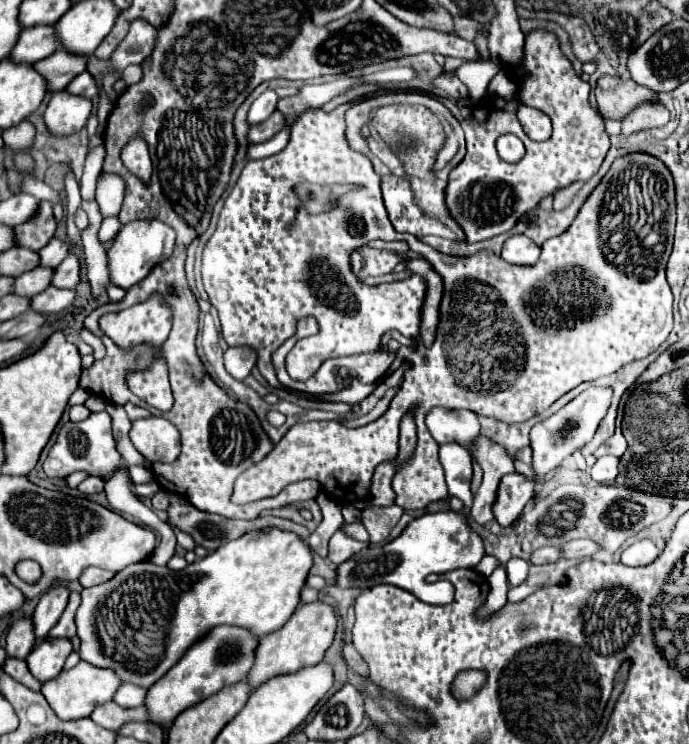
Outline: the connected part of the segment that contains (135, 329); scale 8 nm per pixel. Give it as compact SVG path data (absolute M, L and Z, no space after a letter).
M152 293L148 297L148 301L142 301L142 303L136 303L132 305L130 309L126 311L120 311L118 315L102 315L100 317L100 329L120 347L120 349L134 349L136 345L145 342L156 349L160 350L162 345L164 345L165 339L167 339L171 327L172 327L172 309L164 303L164 299L156 293Z

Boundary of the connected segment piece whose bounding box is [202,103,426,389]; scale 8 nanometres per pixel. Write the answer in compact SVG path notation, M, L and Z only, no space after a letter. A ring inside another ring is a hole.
M351 103L342 104L330 113L322 109L302 111L290 127L290 141L286 149L266 159L248 161L224 203L214 235L208 239L202 251L202 283L210 297L210 303L218 309L222 335L226 343L232 347L252 347L258 355L256 365L262 377L270 383L270 387L276 389L282 385L274 375L270 355L280 347L280 343L284 343L288 337L294 335L296 319L300 317L308 317L308 315L318 317L320 333L299 340L287 356L287 371L291 378L299 381L309 379L310 375L314 375L314 371L330 357L358 355L384 349L380 343L381 337L392 329L400 331L406 337L418 339L420 305L426 292L425 281L418 275L411 275L398 283L366 287L350 271L350 253L356 247L370 243L374 239L384 239L384 241L400 239L400 233L394 231L384 207L380 175L376 175L368 157L348 147L345 113L351 105ZM302 181L314 181L321 185L357 184L362 185L362 189L346 193L340 199L340 205L328 213L308 215L300 207L292 191L292 187Z

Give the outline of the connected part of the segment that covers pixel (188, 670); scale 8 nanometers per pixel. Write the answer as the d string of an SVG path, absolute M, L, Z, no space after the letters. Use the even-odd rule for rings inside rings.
M220 625L220 629L214 629L208 641L200 641L200 645L196 645L196 649L192 649L192 653L188 653L188 657L184 657L184 661L180 661L180 665L176 665L168 677L164 677L164 681L156 681L156 685L148 689L144 699L148 721L166 727L180 711L200 703L226 685L242 681L252 667L254 649L256 637L252 637L248 629L236 629L232 625Z

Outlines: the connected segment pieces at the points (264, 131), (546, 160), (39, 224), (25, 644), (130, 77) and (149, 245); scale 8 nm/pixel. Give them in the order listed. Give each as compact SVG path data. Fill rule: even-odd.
M275 110L264 122L254 125L248 133L250 143L262 143L272 139L285 125L285 118L279 110Z
M528 33L524 59L512 69L512 73L522 79L518 89L520 101L544 111L550 117L554 131L552 137L542 143L528 139L516 119L514 103L492 95L486 95L476 105L476 121L462 121L462 129L466 133L466 157L450 171L444 199L452 219L462 225L466 243L484 241L510 231L516 221L534 209L548 193L554 193L572 181L588 181L598 171L610 149L602 117L588 103L590 85L574 73L552 33ZM506 133L514 133L526 145L526 155L518 163L502 161L494 149L496 139Z
M40 201L34 217L22 225L16 225L12 231L14 231L16 247L40 251L52 239L52 235L56 231L56 219L52 213L52 203Z
M20 619L20 621L12 623L12 627L8 629L8 635L6 635L6 657L26 659L26 655L34 647L34 643L36 643L36 639L34 639L34 633L32 633L30 619Z
M129 65L122 72L122 79L126 82L127 86L138 83L142 79L142 68L139 65Z
M156 219L154 221L132 221L128 225L122 225L110 249L106 251L110 283L122 289L130 289L132 285L140 283L150 273L152 267L156 267L160 261L164 261L172 253L174 237L176 237L174 231Z

